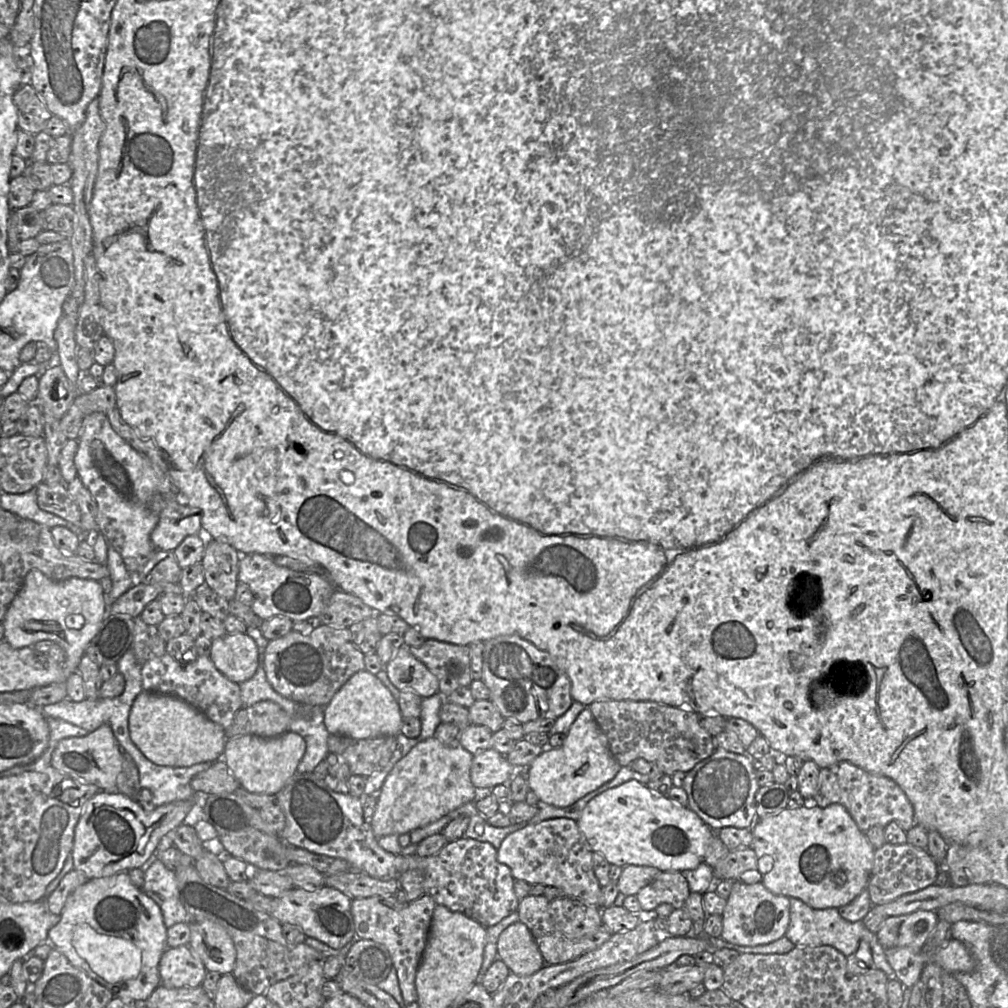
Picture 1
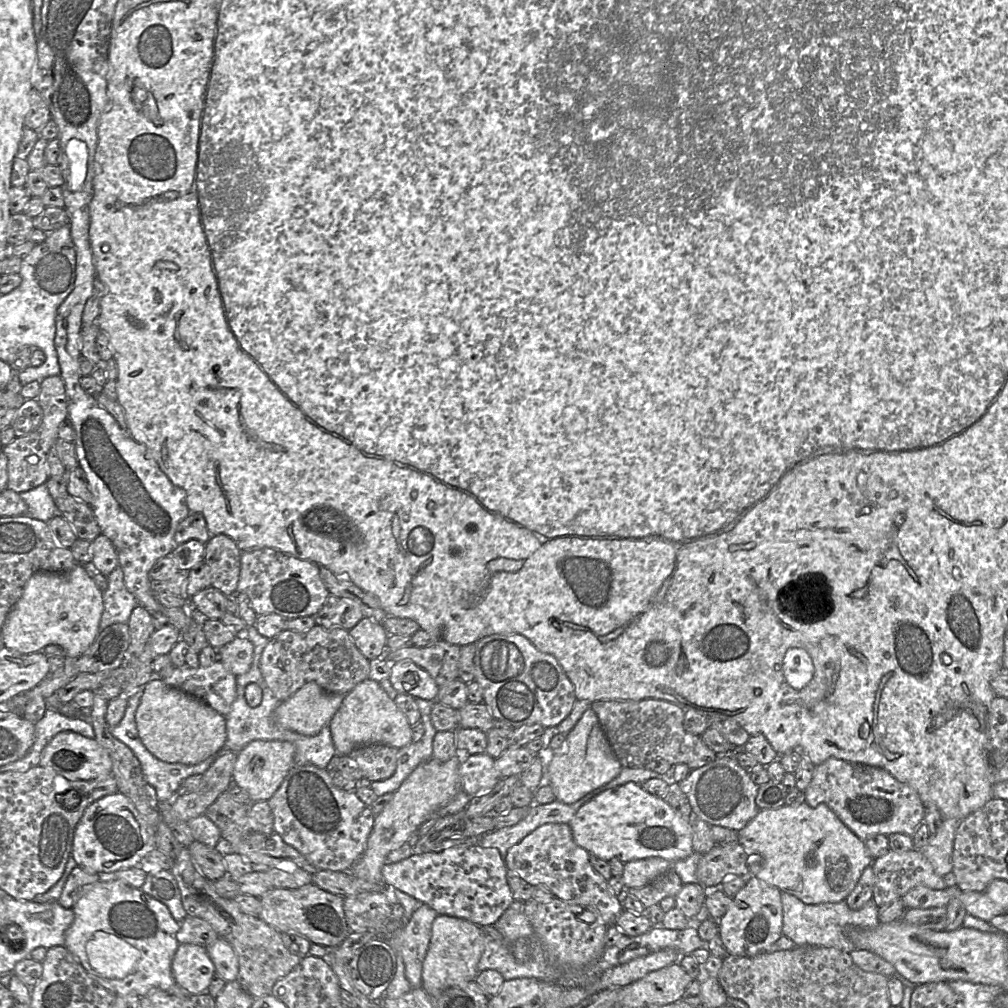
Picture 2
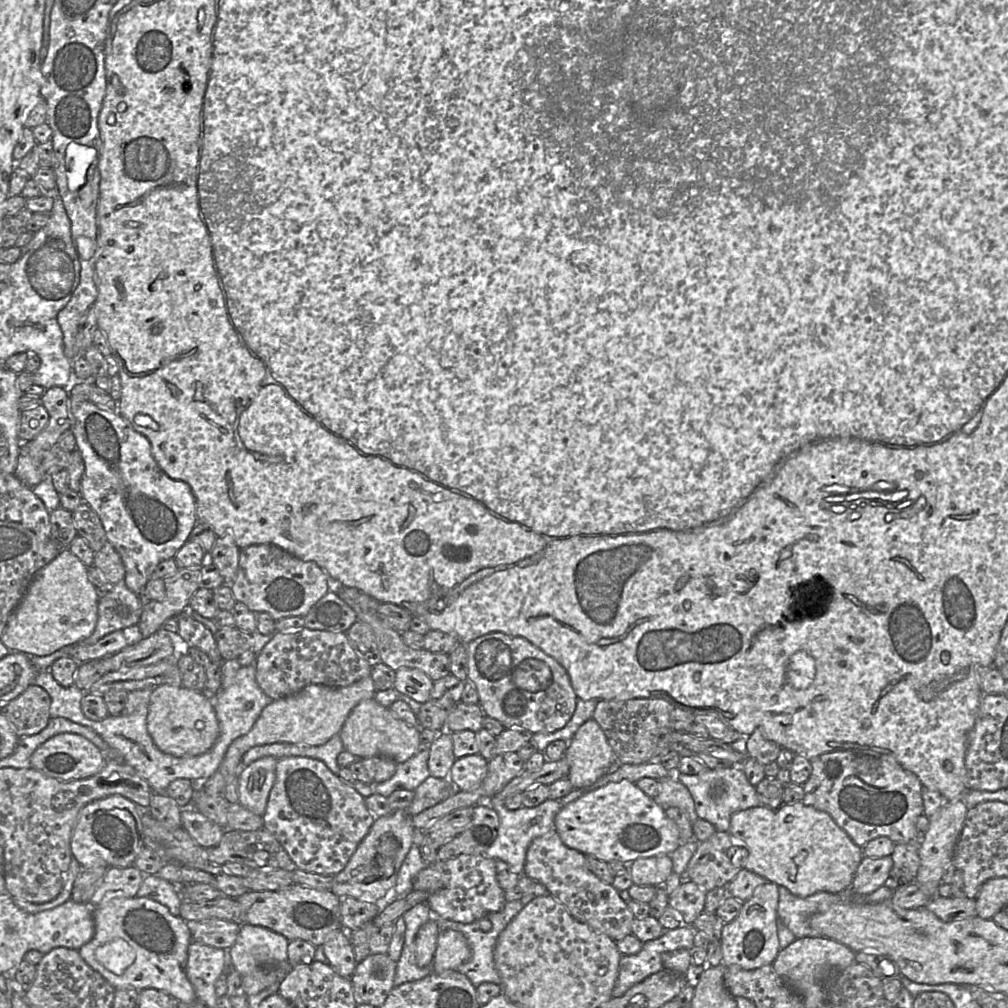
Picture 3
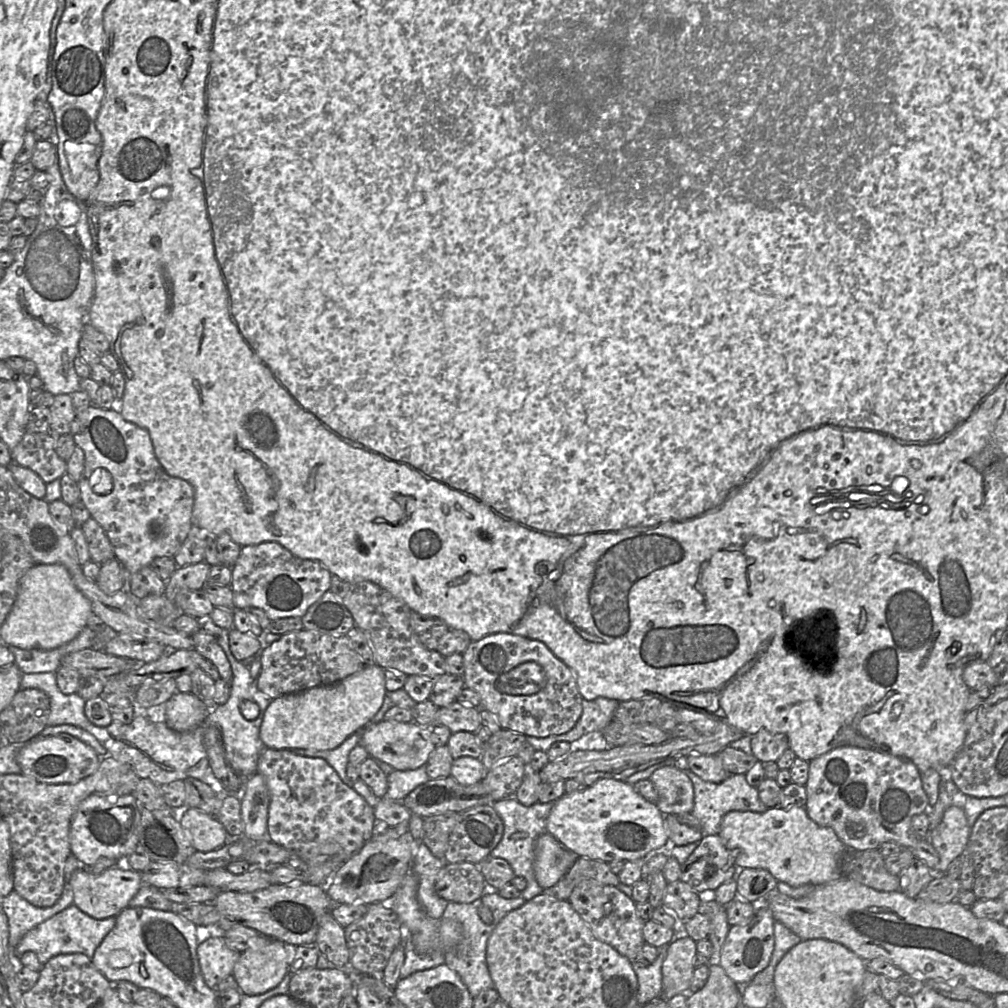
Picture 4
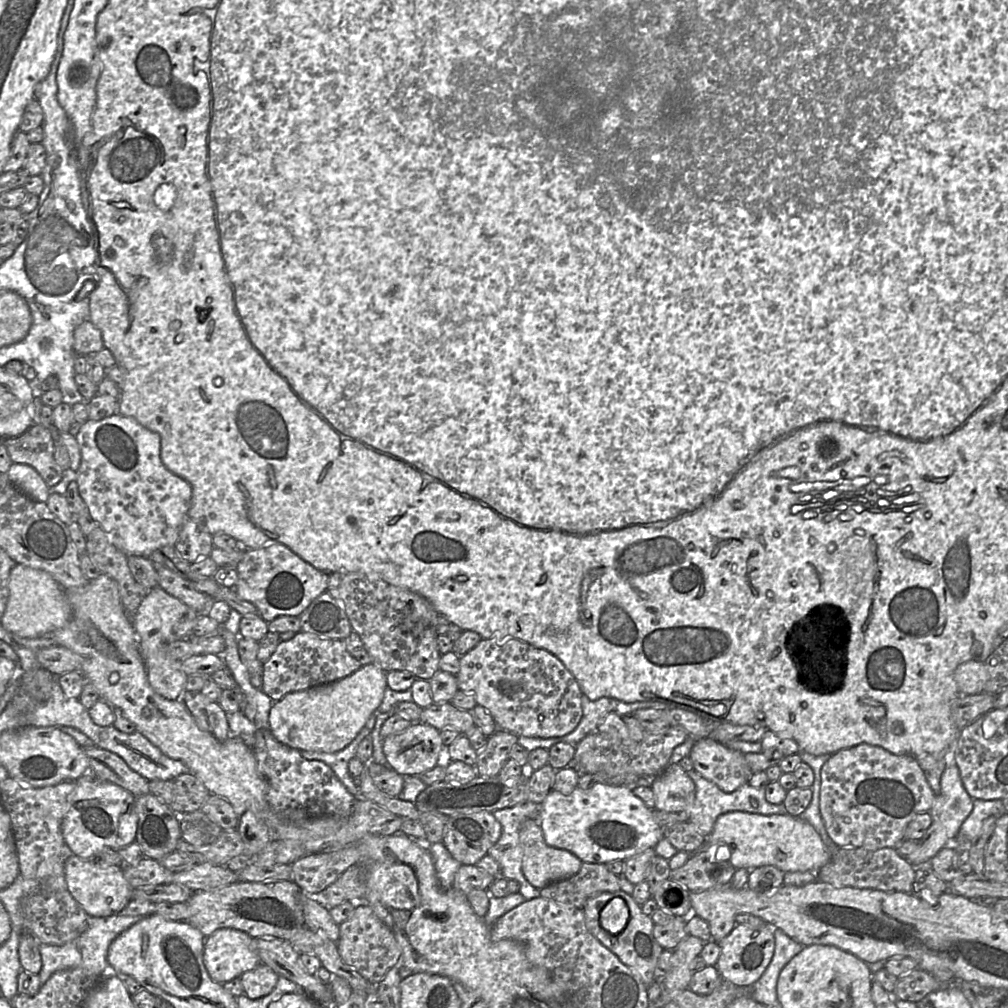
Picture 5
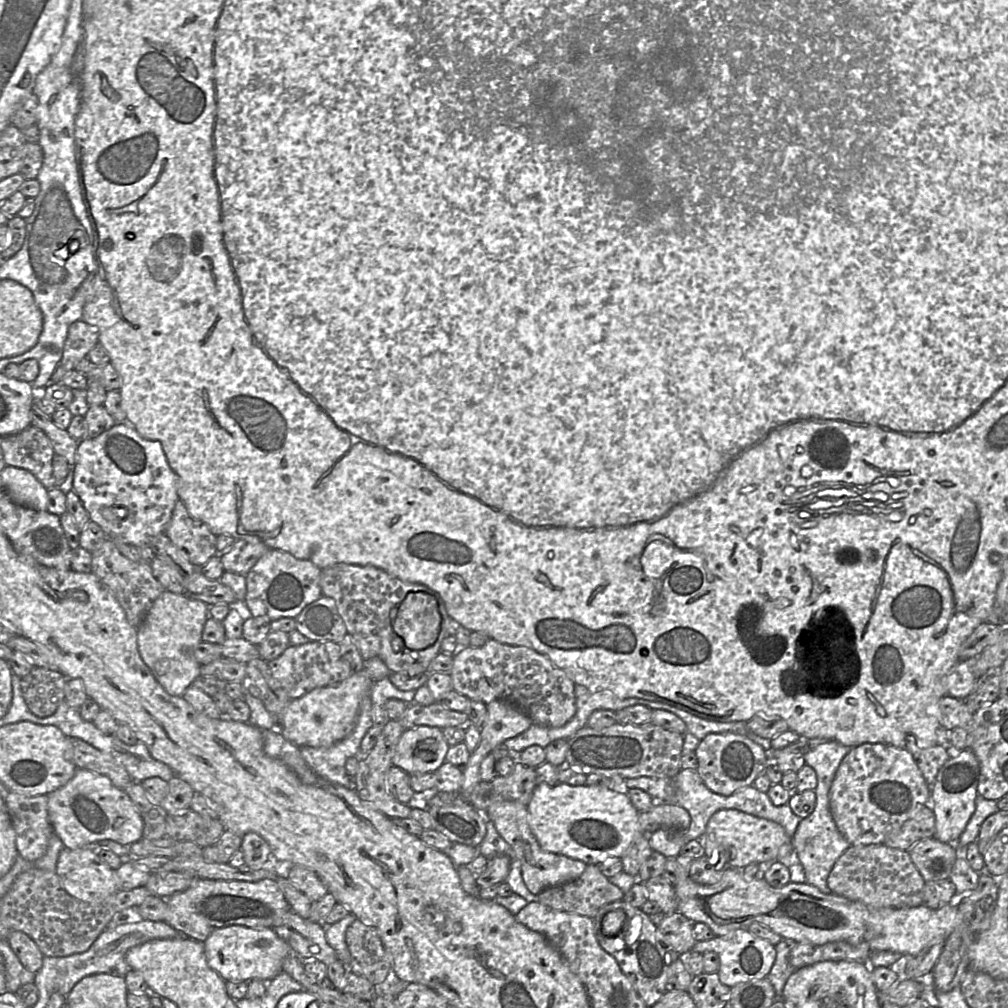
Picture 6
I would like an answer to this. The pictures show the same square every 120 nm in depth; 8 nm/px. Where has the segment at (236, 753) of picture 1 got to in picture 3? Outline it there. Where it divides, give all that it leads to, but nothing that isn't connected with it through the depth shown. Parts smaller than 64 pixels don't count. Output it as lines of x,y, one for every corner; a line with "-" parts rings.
262,757
242,766
238,775
239,801
251,812
263,816
276,778
276,758

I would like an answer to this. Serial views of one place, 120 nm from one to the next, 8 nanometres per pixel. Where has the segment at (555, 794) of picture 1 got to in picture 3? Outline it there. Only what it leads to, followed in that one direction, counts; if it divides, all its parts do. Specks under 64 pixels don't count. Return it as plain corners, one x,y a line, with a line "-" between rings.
593,718
578,728
568,742
563,757
569,764
567,779
574,789
588,787
621,766
604,732

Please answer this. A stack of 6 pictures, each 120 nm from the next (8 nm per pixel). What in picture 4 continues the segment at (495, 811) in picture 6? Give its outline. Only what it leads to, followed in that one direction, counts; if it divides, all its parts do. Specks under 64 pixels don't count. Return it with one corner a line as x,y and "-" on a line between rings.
544,833
535,841
534,873
542,889
555,885
574,865
578,856
551,834

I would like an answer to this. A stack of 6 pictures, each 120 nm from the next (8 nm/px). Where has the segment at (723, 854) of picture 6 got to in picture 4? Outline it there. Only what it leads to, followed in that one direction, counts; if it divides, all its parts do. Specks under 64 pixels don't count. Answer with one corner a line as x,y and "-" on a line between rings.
804,807
768,808
763,813
730,811
722,818
717,834
733,850
739,870
762,868
792,887
822,885
842,877
842,859
848,849
831,828
814,822

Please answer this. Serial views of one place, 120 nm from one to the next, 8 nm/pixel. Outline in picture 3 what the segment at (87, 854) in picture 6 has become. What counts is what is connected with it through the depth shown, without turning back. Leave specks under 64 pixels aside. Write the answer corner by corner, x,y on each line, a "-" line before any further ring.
133,865
126,868
108,868
101,884
90,899
89,904
95,908
112,899
136,897
144,876

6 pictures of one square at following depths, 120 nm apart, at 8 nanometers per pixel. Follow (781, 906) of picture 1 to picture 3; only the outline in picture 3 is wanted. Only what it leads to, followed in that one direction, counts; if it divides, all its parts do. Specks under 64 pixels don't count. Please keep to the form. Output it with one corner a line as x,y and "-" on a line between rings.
765,882
758,886
753,895
743,902
739,915
723,925
721,936
722,962
724,966
736,965
745,970
773,964
779,948
777,932
778,885

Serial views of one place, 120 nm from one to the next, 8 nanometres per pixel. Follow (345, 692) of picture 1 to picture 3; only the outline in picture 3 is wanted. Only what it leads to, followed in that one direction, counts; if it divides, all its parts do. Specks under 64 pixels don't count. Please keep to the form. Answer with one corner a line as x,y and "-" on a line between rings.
374,698
360,701
350,712
339,733
345,751
357,759
385,756
397,764
414,756
420,749
420,729
395,715
390,708
380,705

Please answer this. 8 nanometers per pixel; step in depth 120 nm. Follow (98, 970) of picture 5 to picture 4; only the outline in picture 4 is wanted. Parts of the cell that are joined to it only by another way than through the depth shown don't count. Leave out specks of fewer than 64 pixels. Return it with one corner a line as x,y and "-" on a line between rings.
72,904
28,931
15,948
15,954
19,958
23,953
32,951
37,955
41,966
60,954
81,953
91,960
97,947
114,928
115,924
115,916
95,919

